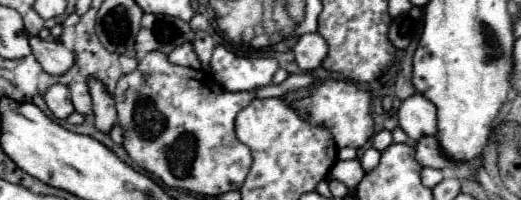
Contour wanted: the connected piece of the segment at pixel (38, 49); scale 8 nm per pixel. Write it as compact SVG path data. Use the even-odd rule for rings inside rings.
M32 36L30 48L34 58L52 76L62 76L74 66L74 54L56 40L40 40L38 36Z

